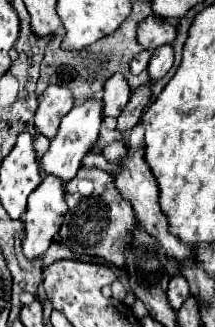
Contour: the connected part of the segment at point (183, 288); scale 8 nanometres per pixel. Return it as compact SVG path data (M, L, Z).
M173 277L173 279L169 281L167 297L169 297L169 307L171 307L173 311L181 309L183 301L189 297L189 285L187 285L185 277Z

